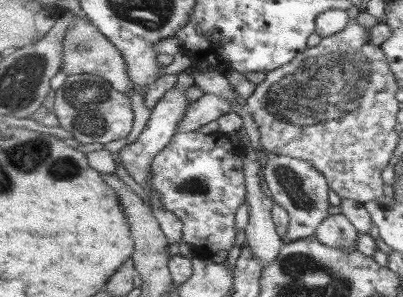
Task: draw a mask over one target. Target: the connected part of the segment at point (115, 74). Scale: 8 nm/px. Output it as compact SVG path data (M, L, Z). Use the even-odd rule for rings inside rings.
M77 16L77 22L67 32L64 46L64 64L61 71L66 76L94 74L104 78L116 91L130 94L134 90L134 82L128 74L128 63L122 51L90 20Z

